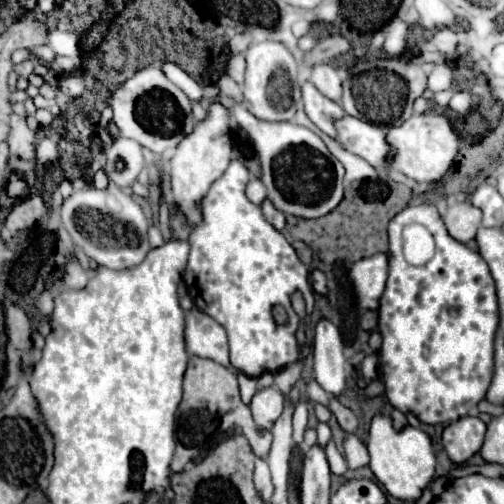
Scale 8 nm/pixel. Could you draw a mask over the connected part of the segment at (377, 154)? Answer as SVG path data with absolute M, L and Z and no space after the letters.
M344 115L342 119L334 121L334 125L336 125L336 139L350 153L364 157L378 171L388 167L386 159L392 155L392 149L386 143L382 129L378 129L376 125L370 125L362 119L350 117L350 115Z

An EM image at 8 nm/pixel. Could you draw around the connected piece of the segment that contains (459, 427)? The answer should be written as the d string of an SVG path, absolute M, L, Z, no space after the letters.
M462 417L450 423L442 433L442 445L452 463L460 465L480 451L486 435L486 423L478 417Z

